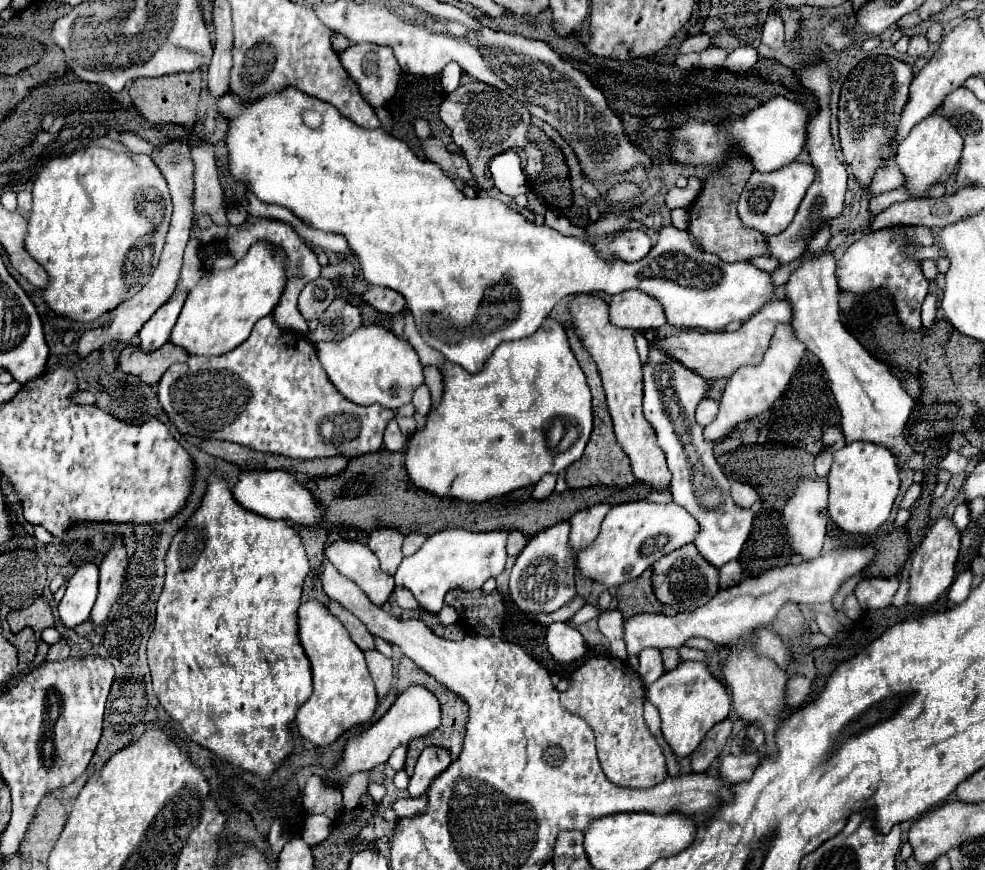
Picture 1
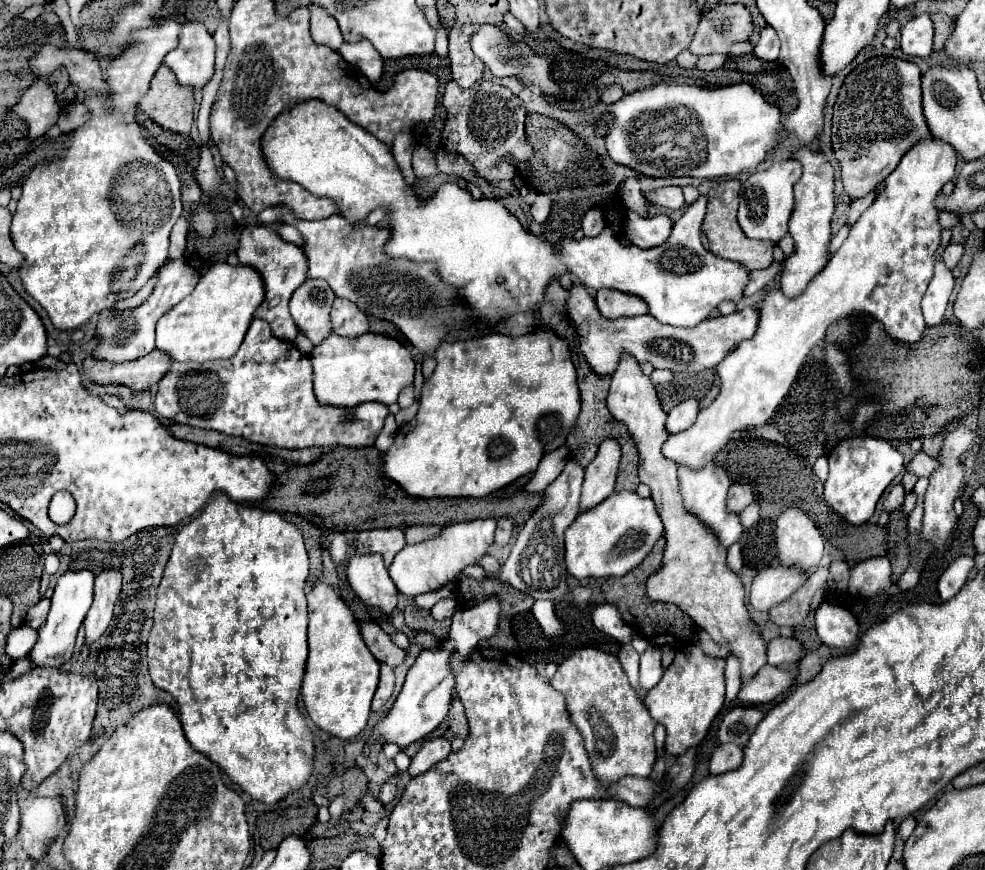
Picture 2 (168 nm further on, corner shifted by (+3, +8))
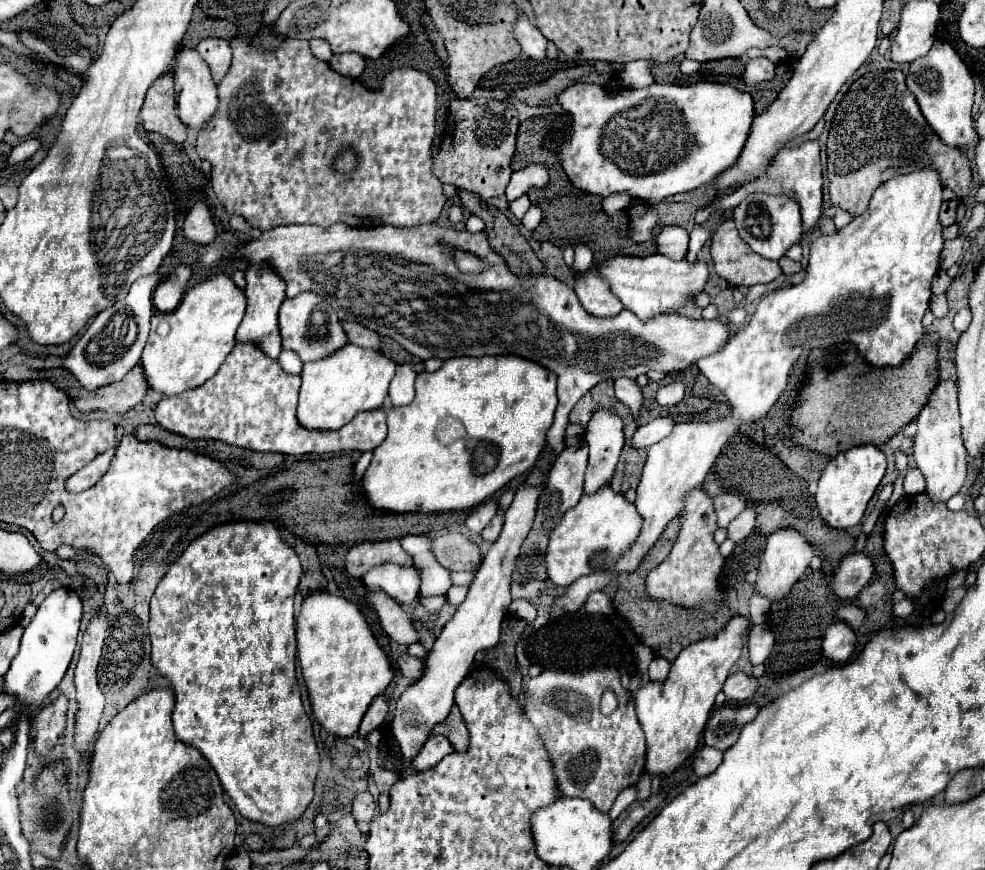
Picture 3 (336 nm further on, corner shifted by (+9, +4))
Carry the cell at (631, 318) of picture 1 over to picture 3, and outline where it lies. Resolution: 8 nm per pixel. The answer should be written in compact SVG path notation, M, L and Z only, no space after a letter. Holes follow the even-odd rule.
M588 270L586 276L576 276L574 290L586 312L594 316L606 318L622 312L622 302L614 296L610 284L592 270Z

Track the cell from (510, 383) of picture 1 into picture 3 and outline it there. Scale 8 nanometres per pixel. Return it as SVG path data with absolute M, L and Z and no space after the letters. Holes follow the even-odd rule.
M520 356L450 358L436 372L420 372L416 376L416 396L412 404L390 408L388 412L388 436L374 450L372 462L362 476L364 496L372 508L394 514L470 510L498 492L514 476L534 468L536 458L546 446L546 432L552 426L556 404L556 376Z

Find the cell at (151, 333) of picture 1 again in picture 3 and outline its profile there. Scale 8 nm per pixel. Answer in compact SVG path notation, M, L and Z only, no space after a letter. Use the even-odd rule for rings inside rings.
M150 274L150 276L144 276L138 282L134 282L128 296L124 300L120 300L118 304L102 310L94 318L94 322L90 324L86 334L68 352L68 356L64 358L64 368L80 382L82 388L96 390L100 386L118 382L140 362L140 354L144 350L148 330L150 330L150 318L154 314L152 294L154 294L154 288L160 284L160 280L162 280L162 276ZM130 324L136 324L138 334L130 346L124 346L124 336L128 334Z

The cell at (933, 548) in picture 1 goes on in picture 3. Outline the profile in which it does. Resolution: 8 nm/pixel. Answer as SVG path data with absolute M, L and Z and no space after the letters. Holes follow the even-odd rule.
M946 378L938 380L916 422L918 422L918 432L914 436L912 456L918 468L922 470L922 474L926 476L926 494L934 502L946 502L962 488L968 468L966 448L962 444L960 418L958 418L958 386L954 380L946 380Z

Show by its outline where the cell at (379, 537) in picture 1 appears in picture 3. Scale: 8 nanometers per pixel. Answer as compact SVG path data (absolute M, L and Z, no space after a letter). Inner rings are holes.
M400 540L362 542L350 548L346 556L346 570L350 576L362 578L370 568L386 562L392 562L398 566L412 566L412 556L402 550Z

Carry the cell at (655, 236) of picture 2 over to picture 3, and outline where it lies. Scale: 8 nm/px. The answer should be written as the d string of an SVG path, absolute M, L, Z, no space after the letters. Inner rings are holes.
M664 226L656 234L660 254L666 254L672 260L684 260L688 254L688 232L680 226Z

